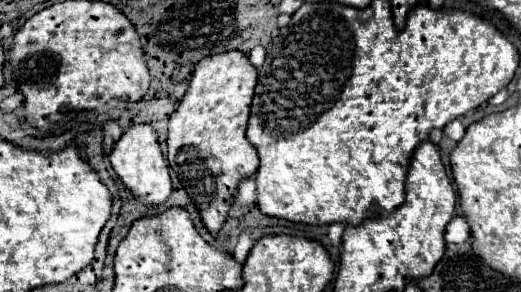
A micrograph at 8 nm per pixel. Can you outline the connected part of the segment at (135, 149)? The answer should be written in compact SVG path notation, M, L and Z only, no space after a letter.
M135 124L131 126L115 144L115 148L109 154L111 168L115 170L115 176L125 184L125 188L131 192L131 196L145 204L145 206L159 206L163 204L171 194L171 178L169 168L165 164L165 158L161 154L161 146L157 142L157 134L149 124Z

